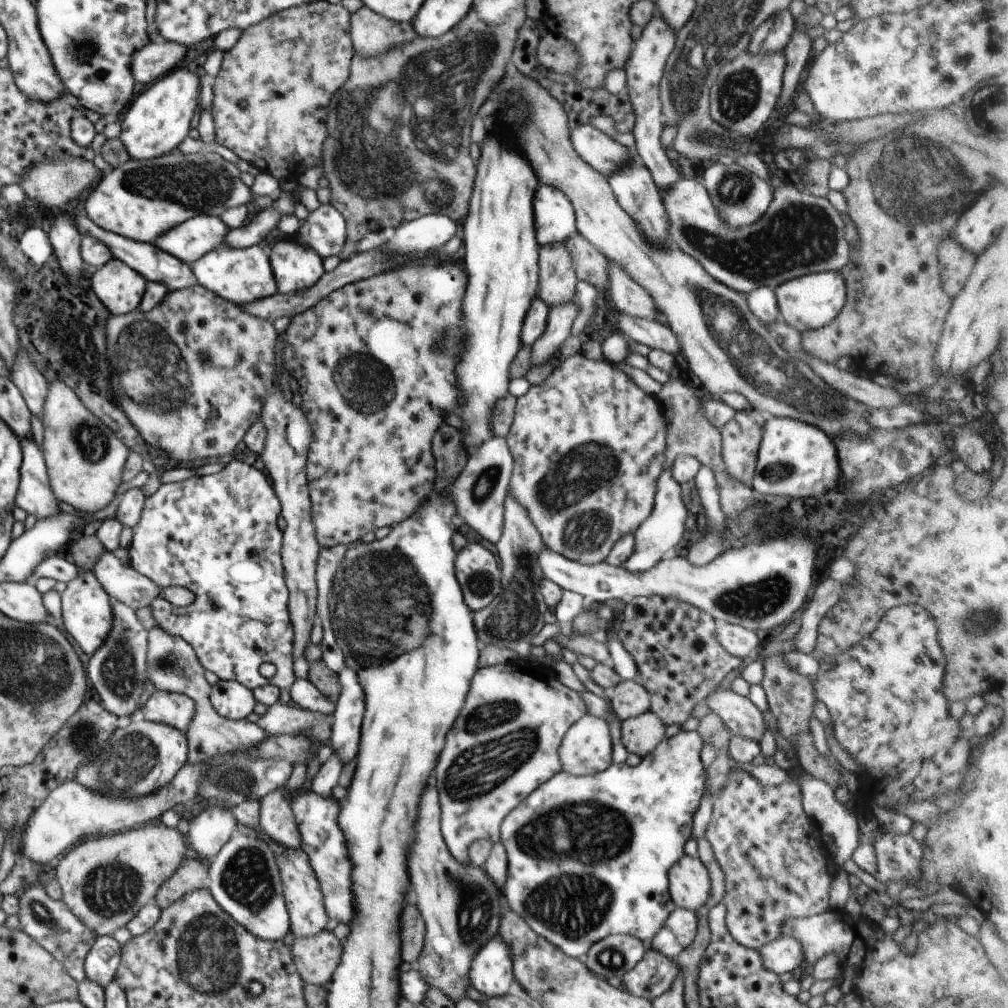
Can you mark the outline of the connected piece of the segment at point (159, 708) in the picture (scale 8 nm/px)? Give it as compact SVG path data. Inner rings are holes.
M153 690L153 695L140 709L140 717L155 723L164 723L184 734L193 727L195 702L186 695Z

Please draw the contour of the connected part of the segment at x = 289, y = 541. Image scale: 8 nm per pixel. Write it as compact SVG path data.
M281 389L272 391L264 398L260 420L264 423L267 437L261 454L265 467L273 482L273 489L281 502L281 515L286 520L281 546L284 578L289 590L288 610L294 631L292 651L294 678L306 679L309 675L309 662L305 657L306 647L311 643L311 630L315 625L317 606L316 565L320 544L315 537L312 522L312 503L309 497L307 477L307 454L312 433L310 423L300 408L286 402Z

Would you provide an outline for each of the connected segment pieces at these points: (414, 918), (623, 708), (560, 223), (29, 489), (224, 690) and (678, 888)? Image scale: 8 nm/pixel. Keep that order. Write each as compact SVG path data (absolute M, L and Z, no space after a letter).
M408 904L402 914L402 960L416 962L425 941L425 920L422 920L416 904Z
M625 677L614 687L610 702L616 716L623 721L650 711L651 694L640 682Z
M539 185L533 196L533 211L540 246L564 243L576 233L573 204L559 188Z
M32 436L19 439L23 454L20 482L15 506L38 519L45 519L62 512L59 500L49 483L43 452L38 449Z
M219 680L212 685L210 698L220 716L235 721L246 719L257 703L253 691L235 680Z
M689 855L670 867L669 893L676 907L696 912L710 898L711 878L706 865Z

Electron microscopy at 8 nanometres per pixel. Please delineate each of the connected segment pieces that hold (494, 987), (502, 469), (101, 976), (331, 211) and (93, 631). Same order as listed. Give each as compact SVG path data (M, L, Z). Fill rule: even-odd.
M497 934L475 955L469 972L471 985L483 996L503 997L513 976L513 962L508 945Z
M494 437L469 453L467 463L451 488L458 516L488 542L496 544L503 531L504 501L509 492L514 459L504 437Z
M113 935L98 936L84 961L85 976L102 988L115 978L123 947Z
M320 205L300 223L294 240L318 253L322 260L340 255L347 239L344 217L332 205Z
M78 571L78 577L67 582L66 590L61 592L62 618L68 634L78 642L78 646L86 654L93 655L105 643L113 627L112 598L93 572Z

